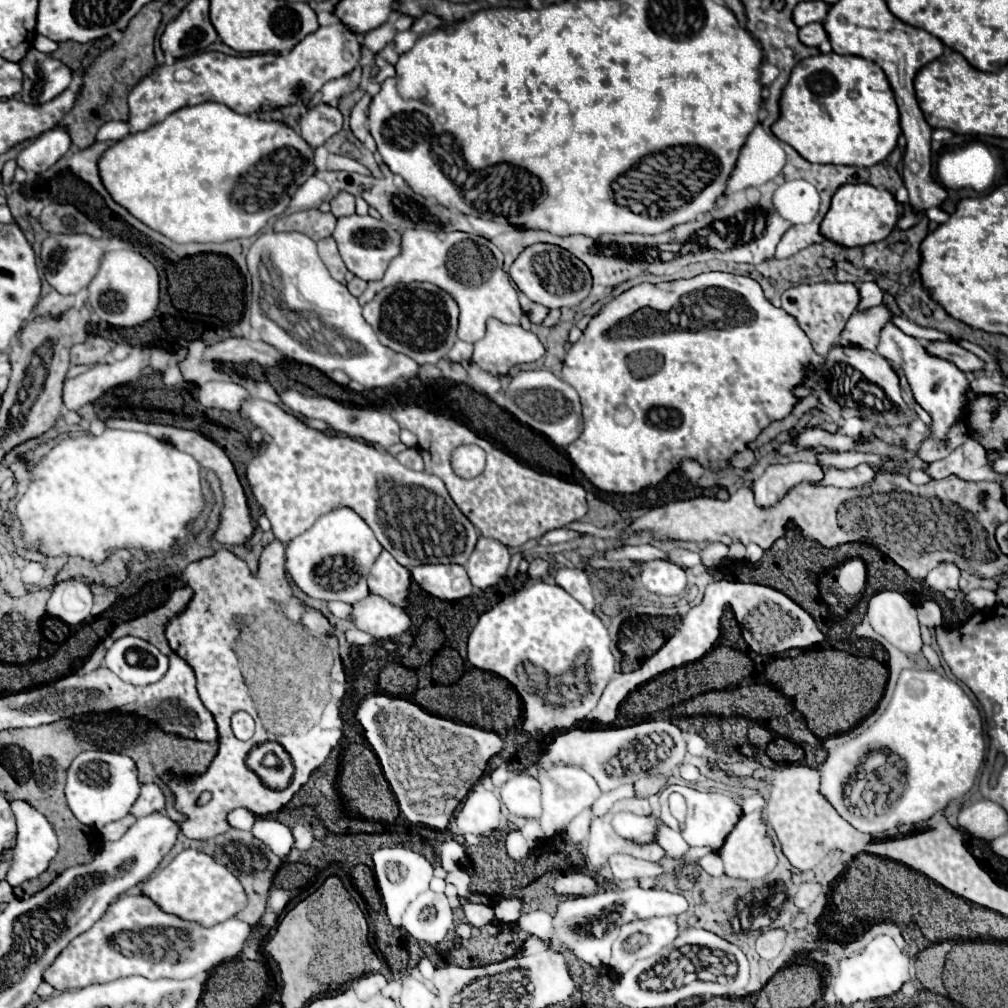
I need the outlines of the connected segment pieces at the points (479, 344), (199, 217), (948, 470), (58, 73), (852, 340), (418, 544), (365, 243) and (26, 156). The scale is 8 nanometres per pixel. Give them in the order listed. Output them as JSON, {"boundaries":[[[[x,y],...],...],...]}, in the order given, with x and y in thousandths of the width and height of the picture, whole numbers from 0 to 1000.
{"boundaries":[[[[485,315],[481,333],[471,339],[471,349],[469,349],[467,359],[471,359],[479,369],[483,369],[483,371],[497,377],[501,373],[505,373],[505,367],[509,363],[533,359],[539,351],[541,351],[541,343],[539,343],[539,339],[535,337],[535,333],[531,329],[521,327],[515,321],[501,321],[493,315]]],[[[201,101],[168,113],[148,129],[128,133],[106,147],[98,159],[98,171],[112,198],[124,204],[148,226],[164,232],[172,240],[225,240],[247,236],[273,214],[281,212],[295,187],[313,171],[311,147],[299,133],[273,119],[257,119],[255,113],[231,111],[217,101]]],[[[961,435],[957,440],[947,444],[939,454],[932,458],[924,458],[920,470],[926,474],[939,474],[939,472],[949,472],[959,478],[967,476],[993,476],[995,472],[985,466],[985,462],[977,456],[977,446],[975,442]]],[[[35,48],[25,54],[21,67],[25,73],[21,99],[25,103],[45,103],[70,83],[70,69],[63,62],[53,60]]],[[[880,302],[860,306],[858,310],[850,308],[842,315],[842,319],[840,319],[830,341],[834,341],[834,343],[854,343],[858,347],[868,347],[870,337],[872,337],[872,329],[882,317],[886,317],[886,310],[880,306]]],[[[247,395],[243,397],[243,401],[239,401],[237,413],[241,417],[247,417],[271,435],[263,448],[255,450],[247,458],[245,476],[251,484],[255,498],[261,502],[263,512],[269,516],[273,534],[281,540],[307,526],[318,510],[330,504],[344,502],[366,520],[380,544],[388,548],[390,554],[402,563],[412,563],[418,560],[461,560],[465,556],[475,536],[475,530],[471,522],[451,502],[438,474],[424,468],[406,466],[396,460],[388,450],[376,448],[360,437],[352,437],[346,433],[326,433],[313,425],[305,425],[295,419],[291,411],[283,409],[279,403],[269,399]]],[[[354,212],[336,216],[328,234],[334,240],[334,246],[336,246],[336,252],[342,260],[342,264],[352,274],[356,274],[364,280],[366,278],[378,278],[378,274],[384,268],[386,258],[396,252],[396,242],[398,242],[396,230],[386,226],[380,218],[372,218],[368,214],[354,214]]],[[[55,125],[47,131],[43,131],[35,141],[31,141],[27,147],[23,147],[17,155],[17,163],[35,173],[47,171],[66,149],[70,147],[70,137],[66,133],[66,127]]]]}

